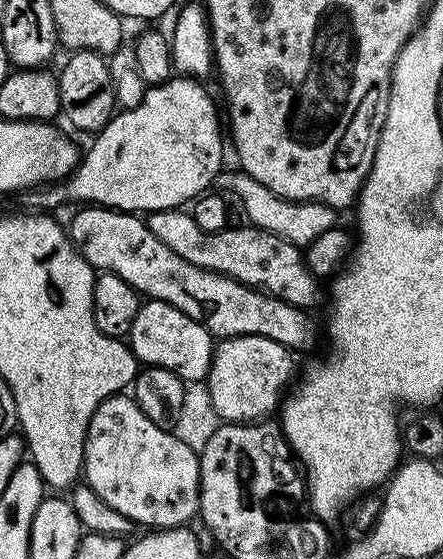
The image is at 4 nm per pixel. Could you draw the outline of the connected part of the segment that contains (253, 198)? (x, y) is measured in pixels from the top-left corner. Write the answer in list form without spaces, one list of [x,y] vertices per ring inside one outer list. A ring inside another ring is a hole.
[[[238,172],[231,180],[230,186],[238,197],[237,204],[245,215],[245,221],[249,225],[256,226],[260,230],[267,230],[269,234],[280,236],[288,240],[292,245],[305,248],[316,240],[316,236],[324,236],[324,232],[335,229],[336,212],[330,206],[322,202],[293,202],[287,198],[276,196],[276,192],[264,188],[260,180],[252,180],[252,176]]]

